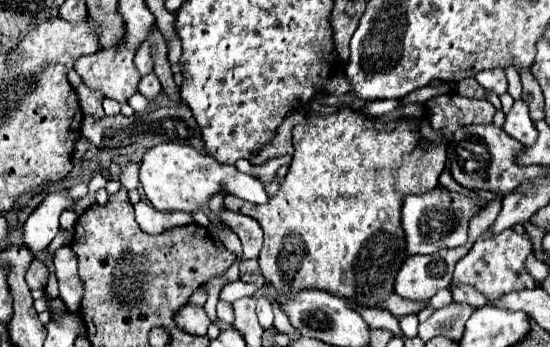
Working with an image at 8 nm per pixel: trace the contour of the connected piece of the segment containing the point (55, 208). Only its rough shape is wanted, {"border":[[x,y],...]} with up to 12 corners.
{"border":[[50,192],[24,224],[24,242],[40,254],[58,234],[58,218],[78,200]]}

